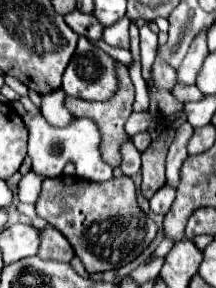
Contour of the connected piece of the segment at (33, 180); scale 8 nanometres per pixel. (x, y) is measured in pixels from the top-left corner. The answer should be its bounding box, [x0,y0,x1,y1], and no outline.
[18,172,44,204]

